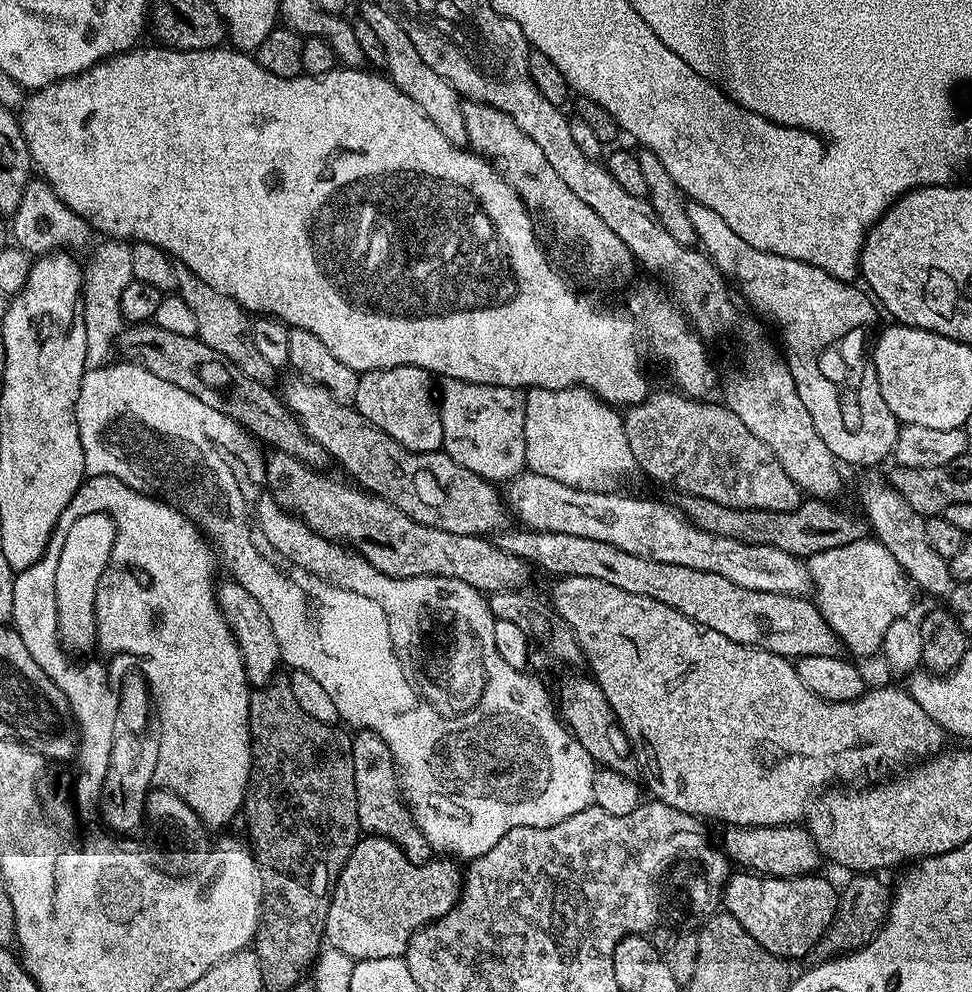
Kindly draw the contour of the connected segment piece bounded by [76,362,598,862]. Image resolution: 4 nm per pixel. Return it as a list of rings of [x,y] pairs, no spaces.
[[[111,362],[102,368],[87,370],[82,378],[76,403],[76,421],[78,434],[82,438],[85,473],[89,477],[113,476],[118,478],[118,482],[134,490],[167,500],[211,541],[223,567],[225,564],[232,571],[229,572],[231,579],[246,586],[246,590],[250,590],[250,594],[258,598],[262,610],[266,610],[266,618],[270,618],[270,626],[274,626],[274,638],[278,638],[281,661],[285,665],[289,664],[289,669],[305,672],[310,674],[310,678],[315,678],[325,688],[326,694],[330,694],[334,707],[338,709],[340,720],[345,725],[353,724],[353,729],[378,734],[378,738],[388,743],[390,754],[400,773],[404,800],[412,810],[418,830],[426,834],[426,842],[430,842],[433,853],[447,854],[460,862],[471,862],[486,854],[486,850],[494,850],[494,846],[498,846],[498,840],[518,826],[554,826],[582,810],[593,807],[594,774],[598,771],[596,761],[590,758],[590,754],[586,754],[586,750],[582,750],[580,743],[568,731],[567,724],[558,715],[553,697],[552,700],[548,697],[543,682],[527,676],[527,671],[510,666],[498,654],[494,642],[497,619],[488,609],[485,593],[458,578],[411,576],[409,580],[400,580],[396,576],[387,576],[355,551],[329,540],[326,536],[320,536],[293,513],[284,511],[267,487],[252,477],[252,472],[240,452],[250,451],[254,440],[239,422],[214,410],[214,406],[206,406],[206,402],[194,398],[194,394],[158,378],[158,374],[150,374],[150,370],[146,370],[141,364],[119,363]]]

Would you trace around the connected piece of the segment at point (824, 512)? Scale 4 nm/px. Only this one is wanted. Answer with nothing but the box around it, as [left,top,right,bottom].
[682,495,866,558]

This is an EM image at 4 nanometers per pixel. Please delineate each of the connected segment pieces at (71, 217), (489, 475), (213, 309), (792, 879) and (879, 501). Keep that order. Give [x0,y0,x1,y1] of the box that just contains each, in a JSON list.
[[10,178,90,254],[438,379,525,482],[175,263,274,384],[722,870,838,958],[860,480,954,598]]

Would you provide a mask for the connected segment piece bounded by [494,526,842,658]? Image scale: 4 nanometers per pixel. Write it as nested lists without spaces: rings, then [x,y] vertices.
[[[523,526],[517,529],[517,532],[497,531],[495,545],[522,558],[535,569],[542,568],[550,572],[554,578],[577,576],[610,582],[610,586],[618,586],[618,590],[626,590],[629,594],[642,594],[642,598],[666,602],[666,606],[674,606],[674,610],[686,614],[686,618],[710,630],[718,630],[718,634],[730,638],[730,642],[766,650],[770,654],[789,658],[841,655],[841,640],[811,599],[770,594],[766,590],[746,590],[746,586],[738,586],[730,582],[730,578],[722,578],[722,574],[690,570],[690,566],[670,566],[668,562],[654,562],[636,554],[626,554],[624,550],[618,550],[606,542],[578,538],[578,534],[535,532],[533,528]]]

